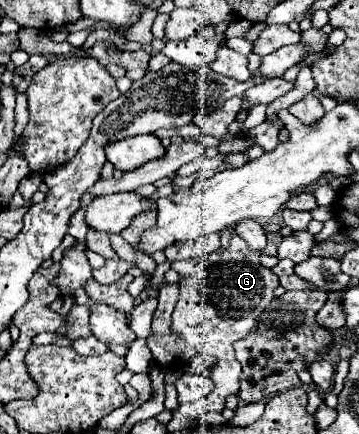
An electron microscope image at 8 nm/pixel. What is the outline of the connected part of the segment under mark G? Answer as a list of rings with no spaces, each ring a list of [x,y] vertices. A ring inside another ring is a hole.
[[[231,235],[229,247],[217,249],[205,263],[175,261],[171,267],[183,275],[183,281],[179,283],[171,333],[163,337],[151,335],[147,339],[153,359],[171,367],[187,365],[197,353],[211,353],[219,359],[215,365],[217,381],[229,395],[237,395],[241,365],[235,359],[233,343],[257,329],[259,315],[273,301],[273,291],[279,287],[279,277],[261,265],[259,253],[251,251],[239,235]],[[177,337],[179,343],[171,343]]]

